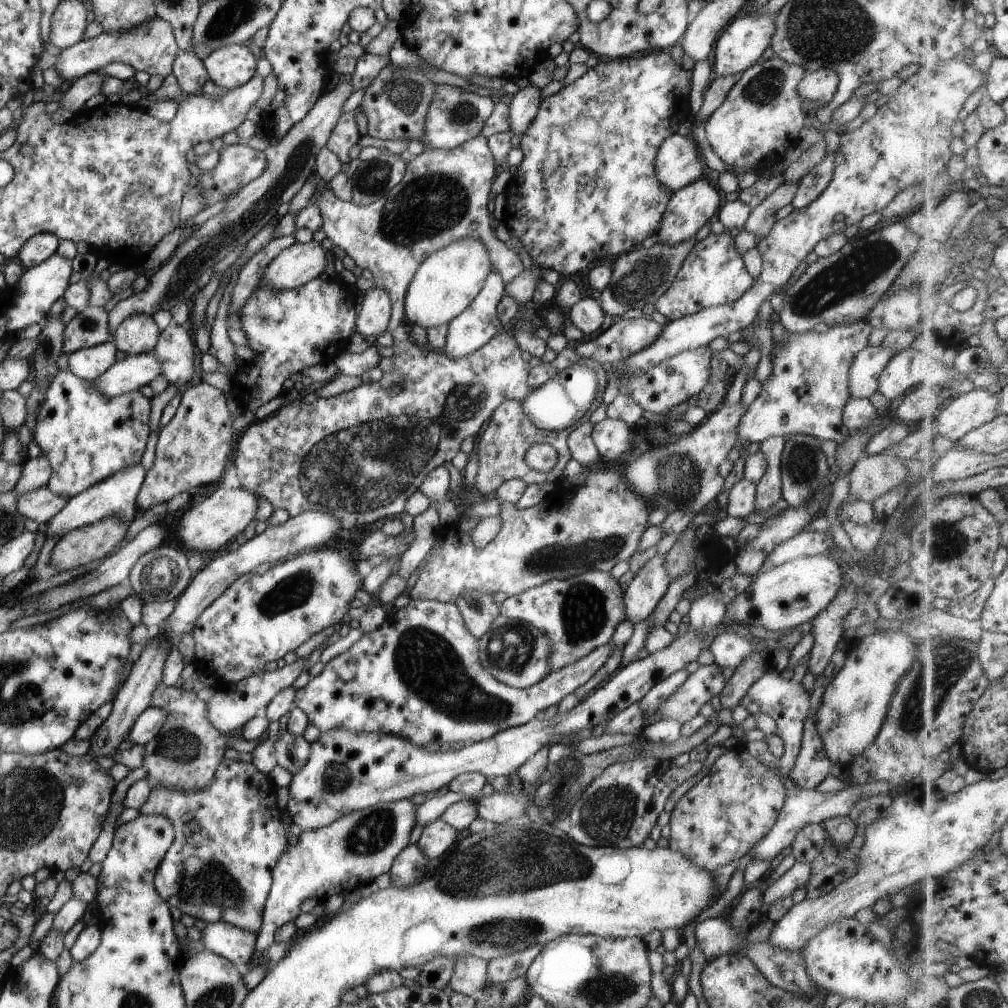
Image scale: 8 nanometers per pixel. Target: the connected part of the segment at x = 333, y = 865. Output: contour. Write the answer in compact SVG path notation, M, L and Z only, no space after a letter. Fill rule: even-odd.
M409 799L375 803L343 815L324 827L301 831L295 846L288 844L272 868L272 885L264 902L254 953L247 965L247 972L242 976L248 991L255 988L267 974L264 965L258 962L259 953L273 942L273 934L281 925L297 918L302 900L315 898L318 902L324 902L332 894L343 895L361 888L379 874L388 872L397 853L409 844L409 832L416 824L416 808Z

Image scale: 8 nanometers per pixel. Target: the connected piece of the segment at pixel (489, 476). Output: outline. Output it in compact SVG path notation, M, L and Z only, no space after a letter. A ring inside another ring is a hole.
M505 399L490 414L485 425L477 434L474 448L478 456L478 468L474 477L473 486L480 492L481 496L487 496L507 479L519 479L526 485L533 483L538 485L541 484L541 482L557 484L563 478L563 467L570 459L570 452L566 445L566 436L579 422L560 431L538 429L536 426L533 426L533 423L525 416L520 404L519 401ZM535 443L547 443L556 450L557 462L551 470L539 472L529 468L525 464L523 455L525 451Z

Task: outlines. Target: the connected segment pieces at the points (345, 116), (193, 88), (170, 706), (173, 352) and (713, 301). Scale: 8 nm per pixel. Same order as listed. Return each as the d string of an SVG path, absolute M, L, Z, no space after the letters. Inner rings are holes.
M361 107L349 112L342 112L326 140L326 147L338 156L341 163L349 163L347 151L356 144L362 133L361 124L364 114Z
M178 50L172 62L171 74L185 96L200 93L201 86L209 79L203 61L195 58L193 52L189 51Z
M161 682L151 695L150 705L162 708L167 716L158 733L144 744L141 766L147 770L145 778L150 784L169 787L172 792L175 789L181 789L184 793L202 789L210 783L214 768L223 759L223 751L228 747L225 738L241 737L241 729L227 735L216 731L207 720L205 703L197 698L196 693L182 692L180 688L168 687Z
M169 324L158 334L152 350L159 361L162 374L177 391L193 376L195 345L187 325Z
M726 230L719 234L708 233L691 247L673 282L657 297L654 308L671 322L704 308L734 303L754 283L743 265L741 255L734 247L732 233Z

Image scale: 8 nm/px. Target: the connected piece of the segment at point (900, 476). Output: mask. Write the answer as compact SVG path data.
M880 453L861 456L846 474L849 494L856 500L873 502L893 486L903 484L907 478L906 463L897 456Z

